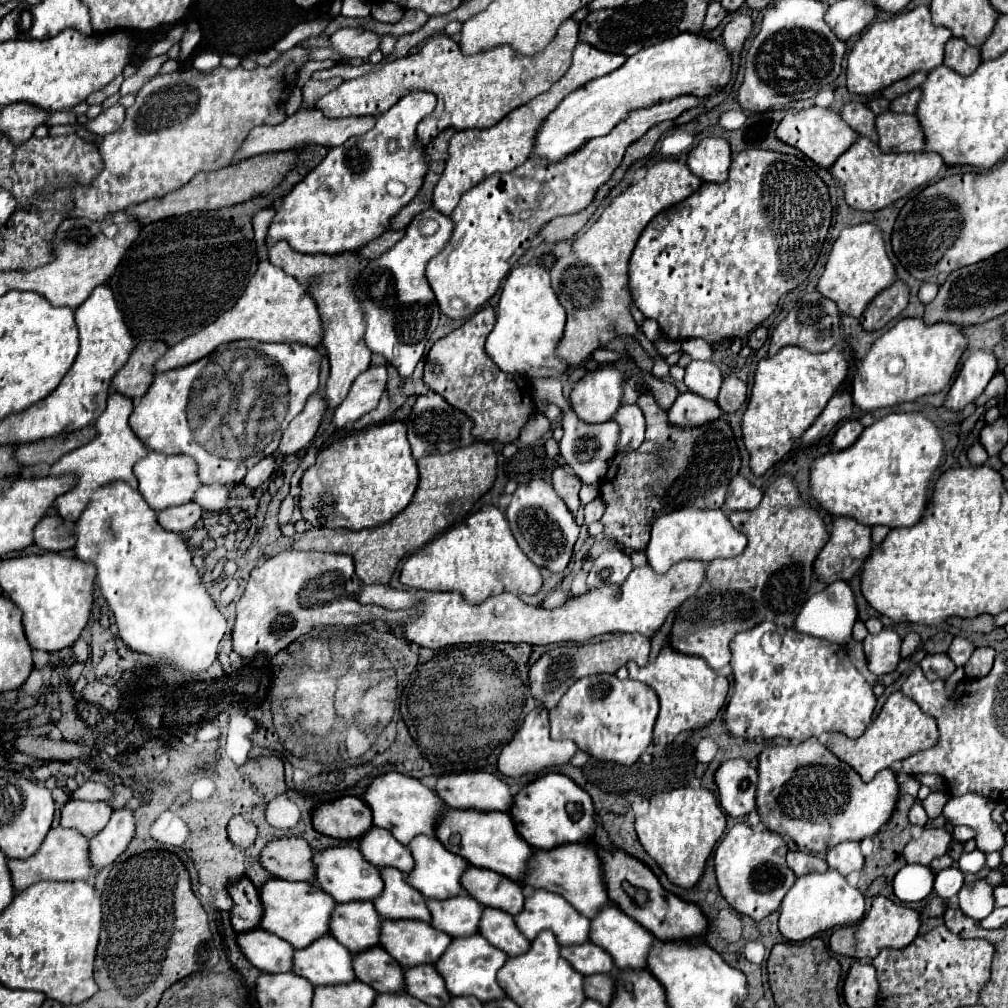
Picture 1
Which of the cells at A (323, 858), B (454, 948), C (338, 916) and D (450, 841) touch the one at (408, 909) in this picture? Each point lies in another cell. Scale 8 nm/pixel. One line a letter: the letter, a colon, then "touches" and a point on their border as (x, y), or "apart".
A: touches (383, 884)
B: apart
C: touches (376, 909)
D: apart

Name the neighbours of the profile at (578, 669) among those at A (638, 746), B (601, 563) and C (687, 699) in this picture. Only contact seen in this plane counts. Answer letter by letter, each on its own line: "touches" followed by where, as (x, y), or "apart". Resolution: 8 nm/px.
A: touches (578, 680)
B: apart
C: touches (636, 663)

